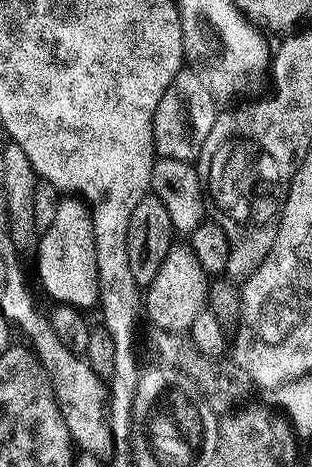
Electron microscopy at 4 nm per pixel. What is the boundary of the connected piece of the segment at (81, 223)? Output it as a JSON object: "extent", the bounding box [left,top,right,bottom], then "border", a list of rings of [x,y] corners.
{"extent":[36,195,98,307],"border":[[[69,195],[58,202],[51,227],[38,238],[36,261],[44,289],[58,304],[84,307],[98,296],[93,215],[84,200]]]}

